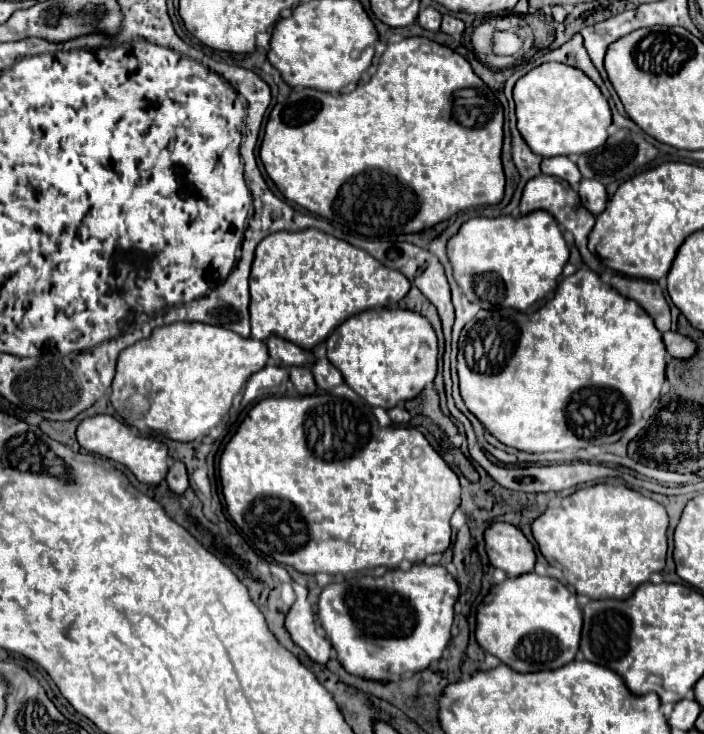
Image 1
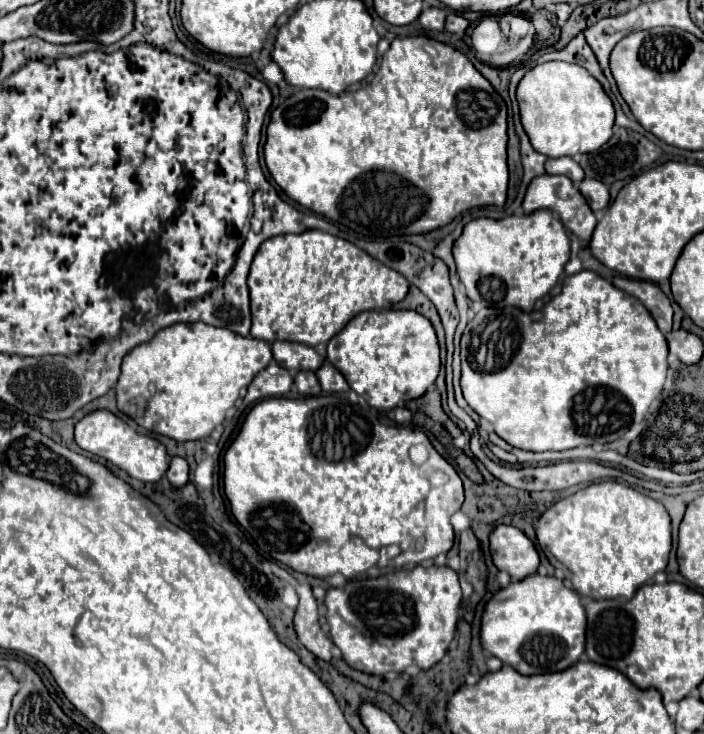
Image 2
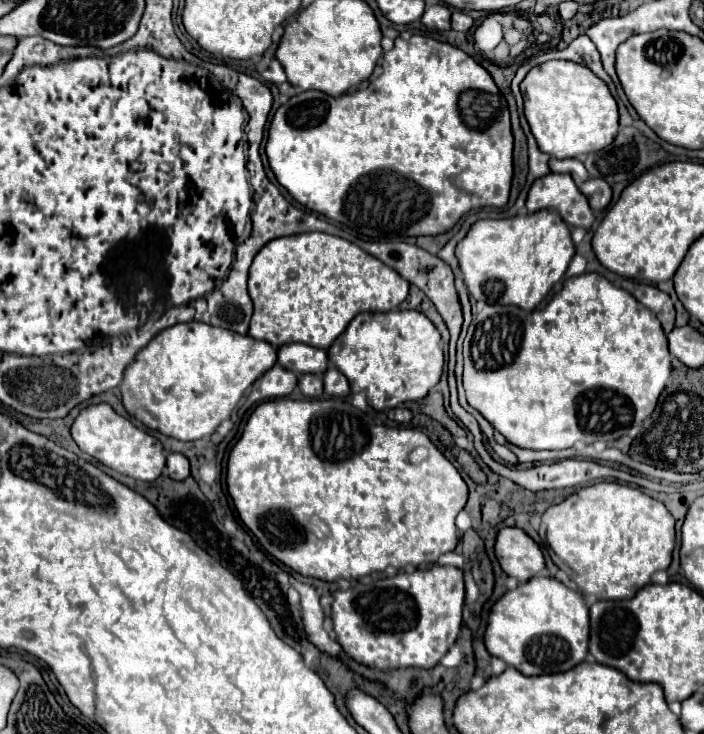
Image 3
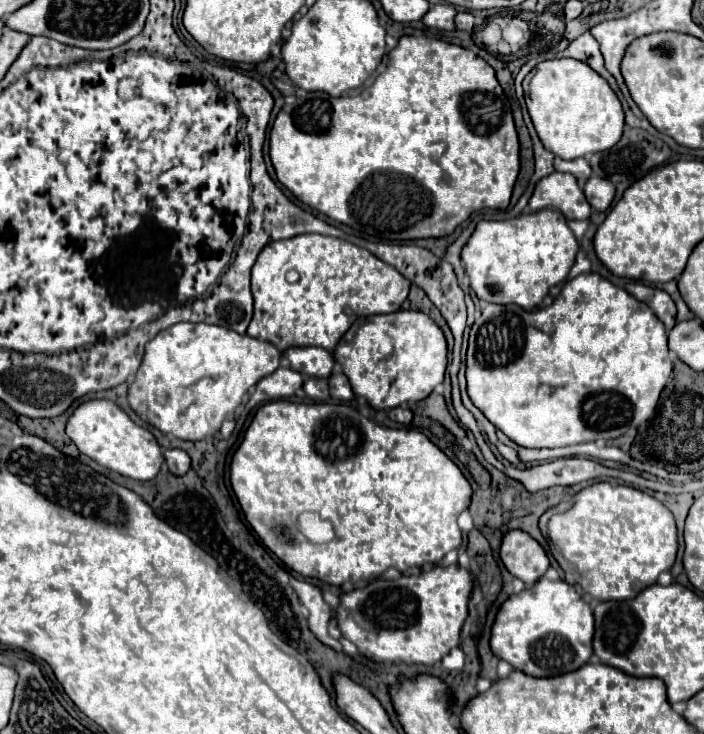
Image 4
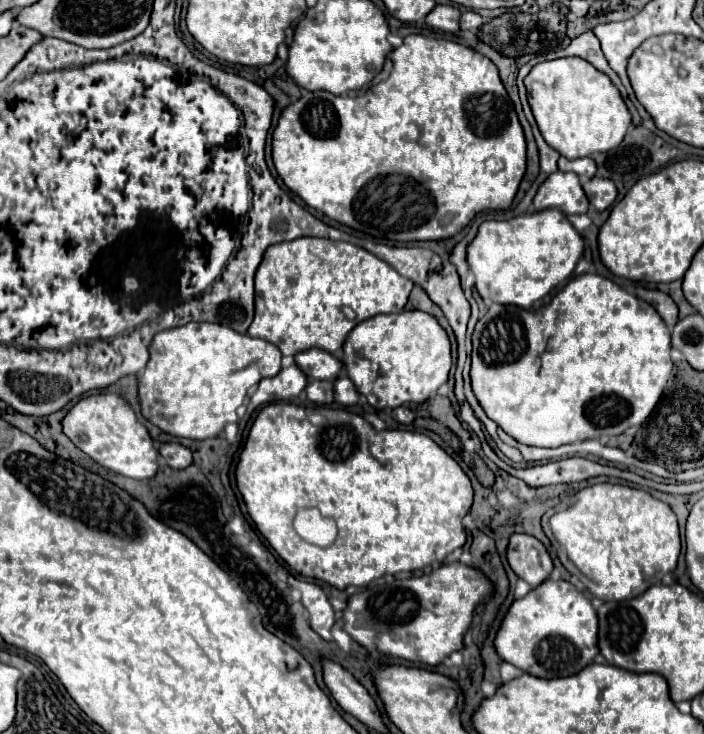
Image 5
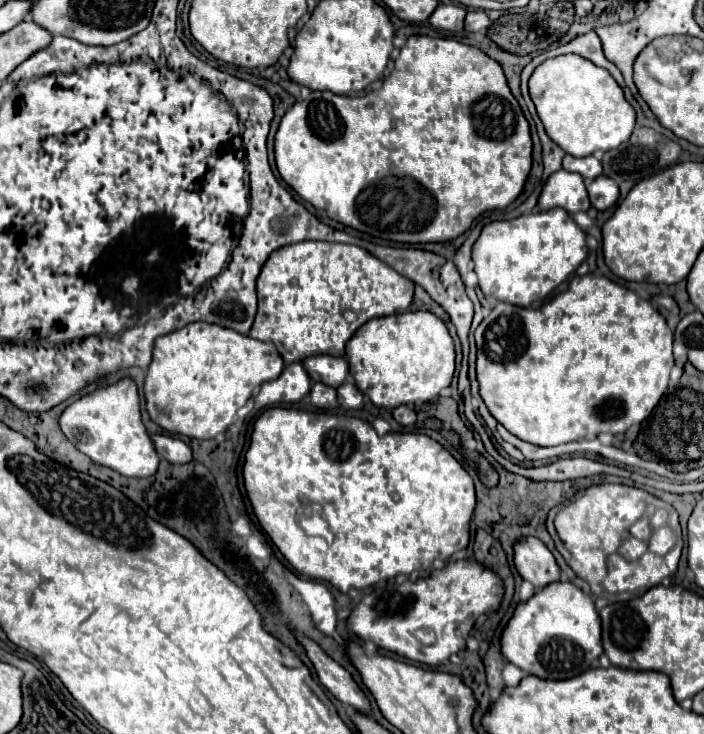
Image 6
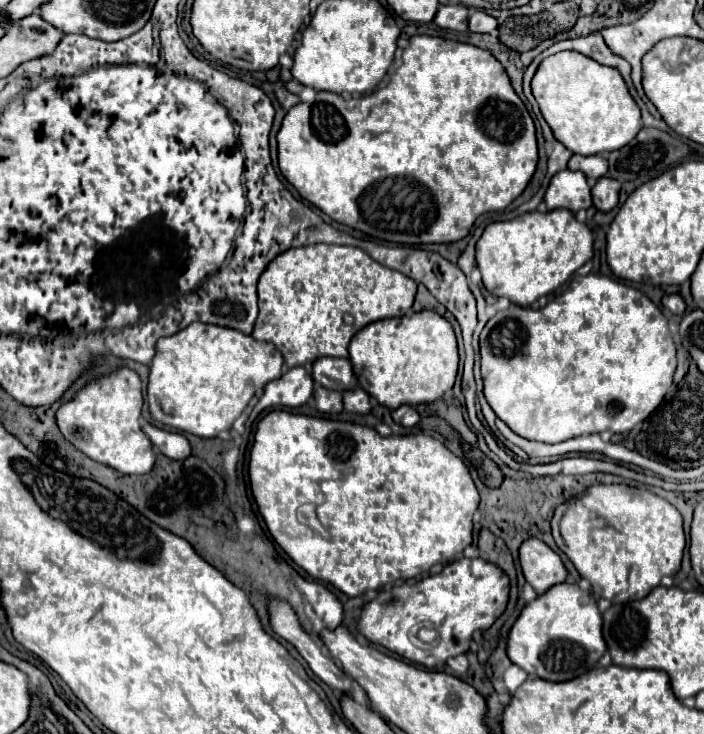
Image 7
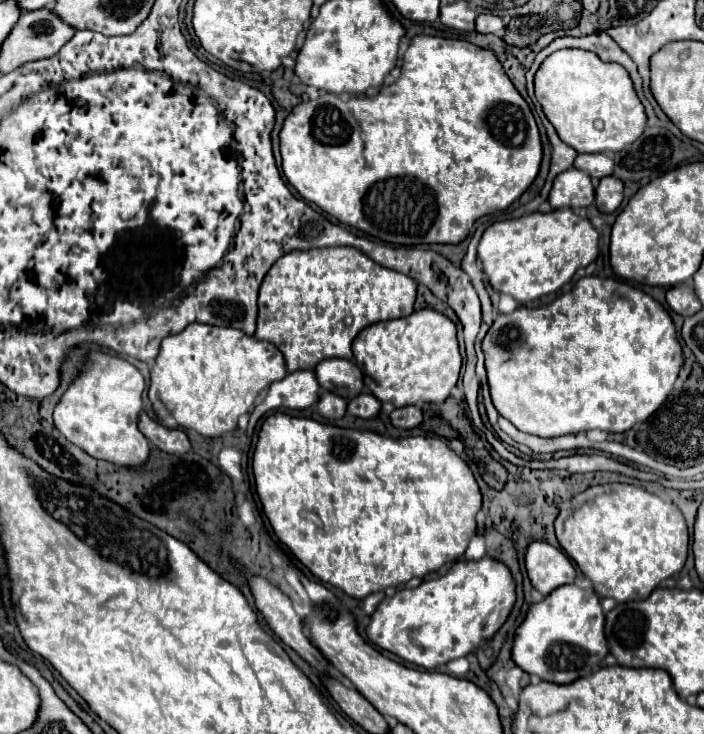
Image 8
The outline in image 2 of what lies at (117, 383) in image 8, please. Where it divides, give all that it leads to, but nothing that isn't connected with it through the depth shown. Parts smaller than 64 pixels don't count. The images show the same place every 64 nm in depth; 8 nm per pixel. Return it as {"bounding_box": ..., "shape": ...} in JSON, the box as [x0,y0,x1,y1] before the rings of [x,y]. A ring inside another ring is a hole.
{"bounding_box":[76,410,168,482],"shape":[[[96,410],[84,416],[76,424],[76,444],[90,454],[106,458],[108,462],[116,464],[118,468],[126,470],[132,478],[142,480],[142,482],[158,482],[168,470],[166,446],[158,442],[156,438],[138,434],[132,426],[128,426],[124,420],[120,420],[108,410]]]}

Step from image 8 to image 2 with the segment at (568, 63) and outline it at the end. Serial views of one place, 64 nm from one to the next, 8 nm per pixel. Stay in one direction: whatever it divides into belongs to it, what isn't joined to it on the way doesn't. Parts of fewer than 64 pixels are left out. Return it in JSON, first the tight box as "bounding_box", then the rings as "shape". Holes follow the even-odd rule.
{"bounding_box":[516,62,614,158],"shape":[[[544,62],[526,72],[516,88],[520,122],[536,152],[560,158],[598,150],[612,136],[614,106],[600,82],[582,66],[568,62]]]}

